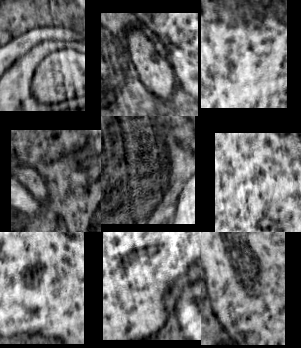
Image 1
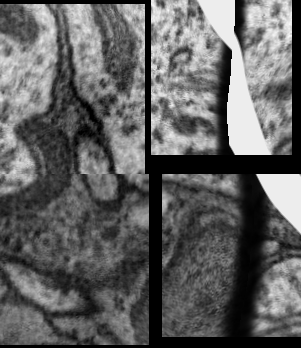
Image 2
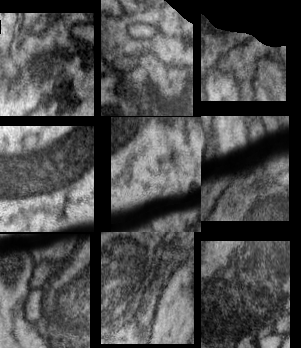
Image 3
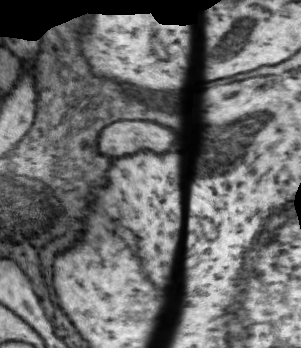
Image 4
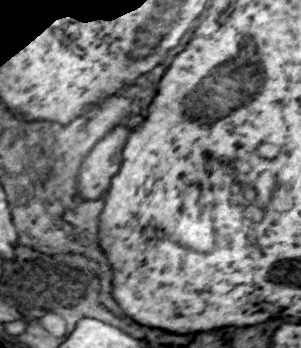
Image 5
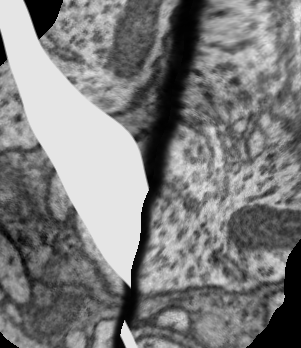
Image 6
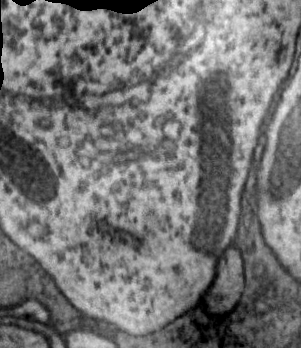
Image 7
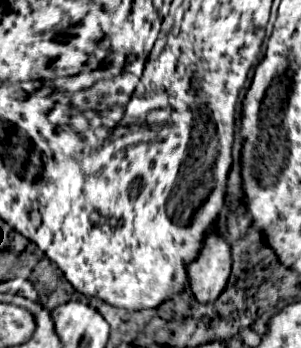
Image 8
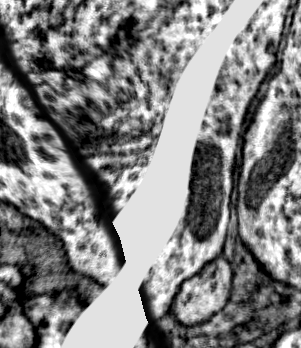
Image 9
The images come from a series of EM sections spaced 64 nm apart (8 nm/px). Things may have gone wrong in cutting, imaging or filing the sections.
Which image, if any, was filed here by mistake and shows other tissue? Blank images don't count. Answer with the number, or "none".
3

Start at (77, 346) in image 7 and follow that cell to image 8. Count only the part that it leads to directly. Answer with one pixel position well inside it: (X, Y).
(83, 333)

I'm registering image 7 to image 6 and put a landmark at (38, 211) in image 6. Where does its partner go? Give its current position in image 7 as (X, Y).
(237, 306)

